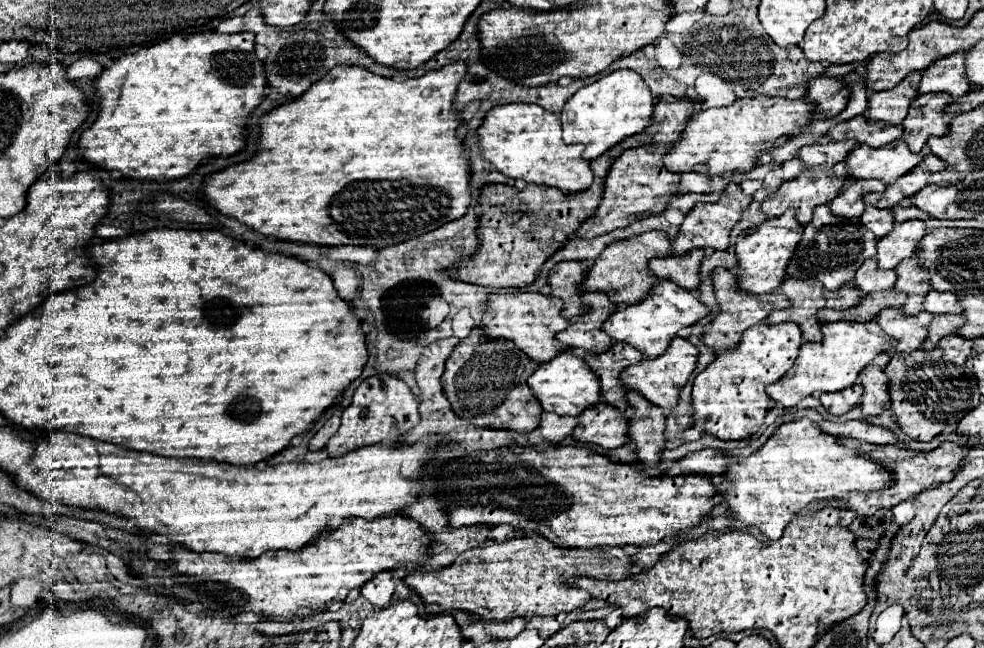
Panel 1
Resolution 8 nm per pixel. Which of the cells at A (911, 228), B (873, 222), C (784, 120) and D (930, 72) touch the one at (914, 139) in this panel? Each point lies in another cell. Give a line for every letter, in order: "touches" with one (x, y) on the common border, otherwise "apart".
A: apart
B: apart
C: apart
D: touches (939, 91)

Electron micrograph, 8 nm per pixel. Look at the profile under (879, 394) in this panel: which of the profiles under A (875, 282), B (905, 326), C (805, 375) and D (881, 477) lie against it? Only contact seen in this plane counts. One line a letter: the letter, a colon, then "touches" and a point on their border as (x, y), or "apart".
A: apart
B: apart
C: touches (861, 370)
D: apart

